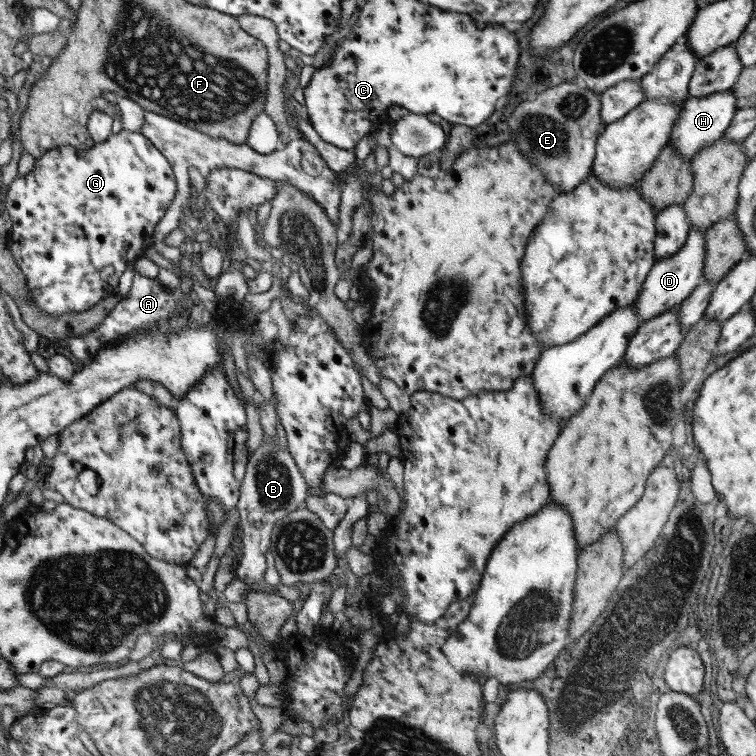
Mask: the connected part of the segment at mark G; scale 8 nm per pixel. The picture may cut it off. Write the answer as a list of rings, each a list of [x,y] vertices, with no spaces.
[[[121,130],[111,134],[104,142],[94,144],[88,150],[78,150],[71,146],[61,146],[47,150],[41,157],[34,160],[33,169],[25,176],[16,176],[9,184],[2,201],[7,216],[11,220],[10,233],[7,233],[6,245],[12,254],[13,261],[25,277],[26,290],[29,290],[28,300],[32,302],[43,314],[59,316],[66,312],[81,312],[91,308],[98,300],[116,290],[119,276],[134,261],[142,255],[152,240],[152,232],[158,220],[165,214],[167,206],[175,196],[176,180],[172,174],[167,160],[152,146],[152,143],[139,133],[129,133]]]

